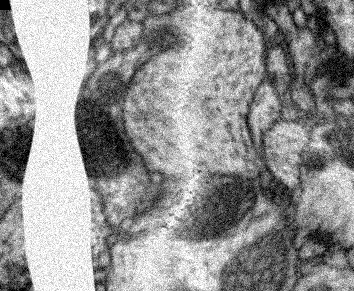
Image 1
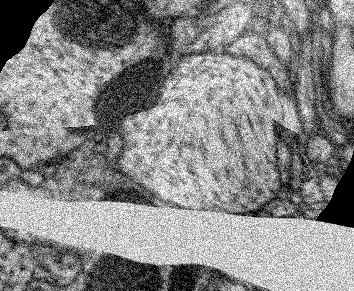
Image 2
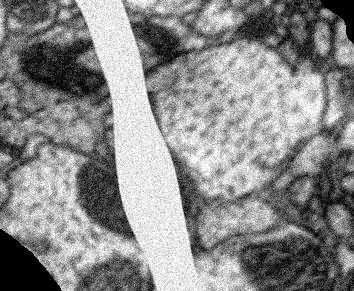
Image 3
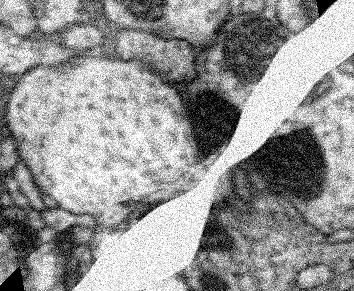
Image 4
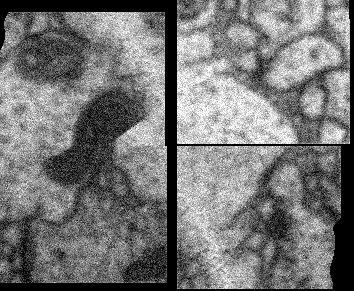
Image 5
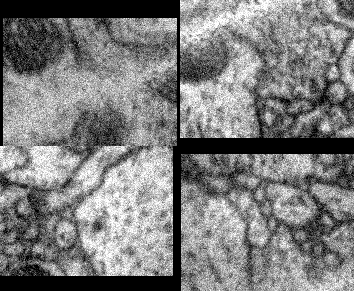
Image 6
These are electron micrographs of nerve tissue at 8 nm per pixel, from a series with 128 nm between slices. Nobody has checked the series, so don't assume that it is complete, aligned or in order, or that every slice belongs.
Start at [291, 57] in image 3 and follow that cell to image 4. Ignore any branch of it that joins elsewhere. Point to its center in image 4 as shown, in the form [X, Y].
[8, 153]

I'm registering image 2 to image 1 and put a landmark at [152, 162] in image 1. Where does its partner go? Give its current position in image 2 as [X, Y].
[126, 170]

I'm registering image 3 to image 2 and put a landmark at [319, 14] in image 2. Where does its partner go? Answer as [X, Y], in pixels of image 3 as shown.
[345, 189]

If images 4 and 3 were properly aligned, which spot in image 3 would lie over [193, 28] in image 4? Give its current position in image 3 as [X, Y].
[205, 266]

